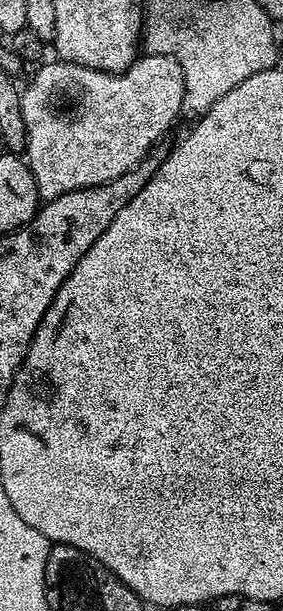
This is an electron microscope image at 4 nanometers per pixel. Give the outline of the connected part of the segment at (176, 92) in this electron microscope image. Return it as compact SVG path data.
M168 55L139 56L122 73L105 73L92 67L73 65L61 59L39 64L34 78L21 90L26 147L24 160L36 179L38 196L43 202L68 191L87 189L120 179L148 156L159 144L162 132L183 112L184 71Z

